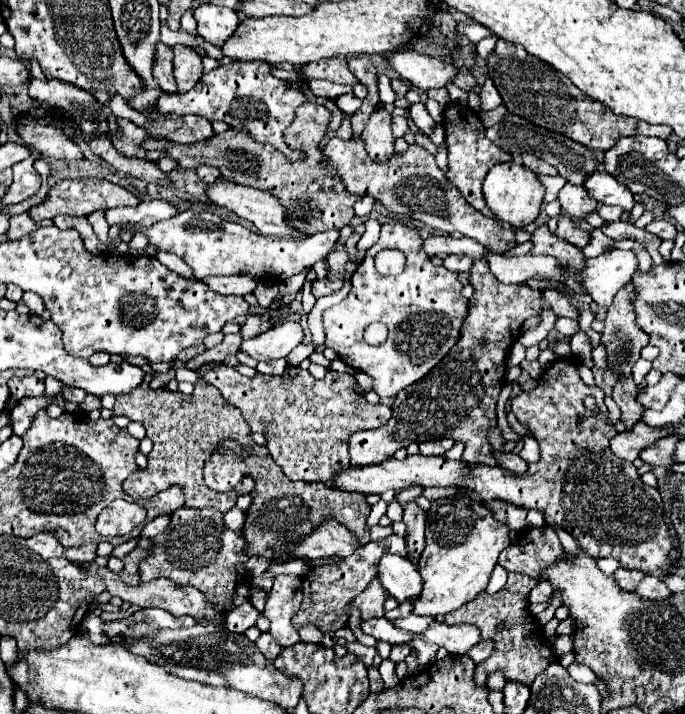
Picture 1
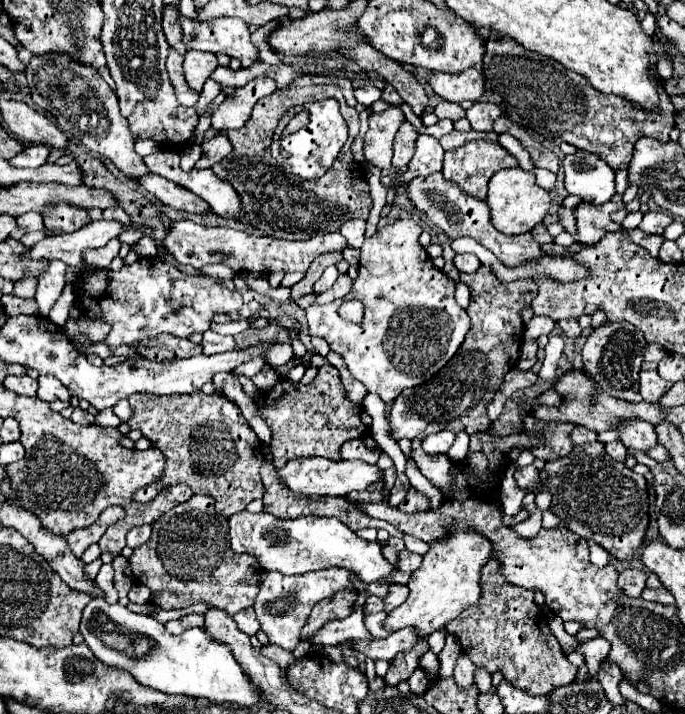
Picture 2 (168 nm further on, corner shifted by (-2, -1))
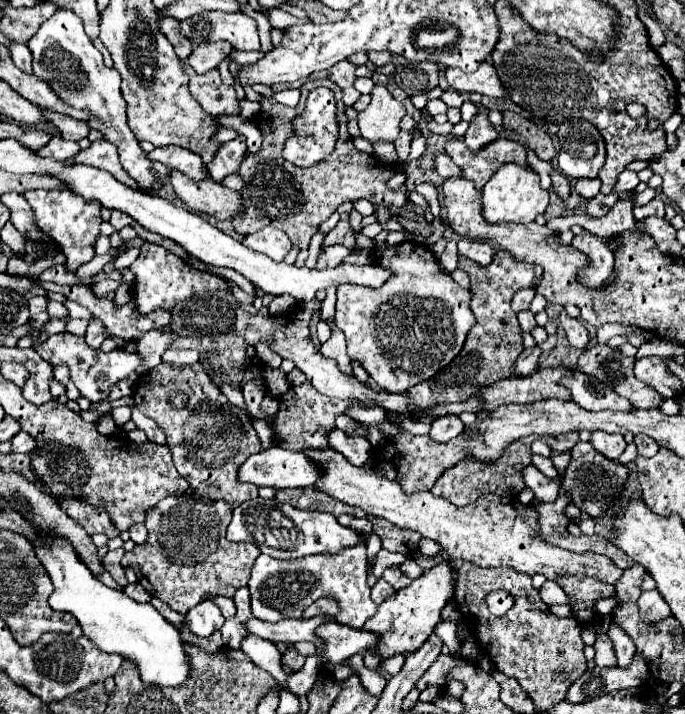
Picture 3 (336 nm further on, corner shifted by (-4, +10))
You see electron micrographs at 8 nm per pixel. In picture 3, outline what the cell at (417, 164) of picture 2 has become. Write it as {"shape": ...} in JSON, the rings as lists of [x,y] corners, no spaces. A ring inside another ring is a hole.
{"shape":[[[446,153],[434,155],[434,165],[436,165],[438,175],[444,177],[444,179],[450,179],[450,177],[462,177],[462,175],[460,175],[460,167],[456,167],[456,165],[452,163],[452,159],[450,159]]]}

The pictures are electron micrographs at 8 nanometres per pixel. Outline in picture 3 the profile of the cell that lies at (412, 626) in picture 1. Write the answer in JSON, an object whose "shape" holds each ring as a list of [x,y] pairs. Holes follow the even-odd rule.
{"shape":[[[366,543],[344,549],[344,553],[318,553],[312,557],[300,557],[296,561],[278,561],[268,555],[260,555],[252,567],[248,581],[252,613],[260,621],[300,619],[302,611],[320,597],[330,597],[340,605],[340,623],[352,629],[362,629],[366,619],[376,613],[376,603],[370,599],[370,585],[366,581]]]}

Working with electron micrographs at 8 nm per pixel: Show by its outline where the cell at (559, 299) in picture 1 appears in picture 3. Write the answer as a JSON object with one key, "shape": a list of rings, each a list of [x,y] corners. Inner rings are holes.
{"shape":[[[566,311],[560,313],[560,325],[566,331],[566,337],[570,341],[572,347],[576,349],[584,349],[588,345],[588,331],[584,327],[584,323],[580,319],[572,319]]]}

